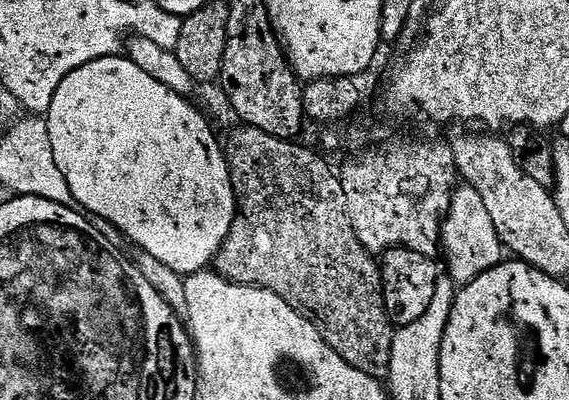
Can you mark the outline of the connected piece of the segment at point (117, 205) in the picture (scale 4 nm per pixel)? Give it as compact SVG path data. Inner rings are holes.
M117 54L98 58L94 62L86 62L86 66L71 72L62 82L62 86L58 86L46 117L50 130L50 146L54 146L54 162L58 162L58 170L62 170L66 178L66 186L70 186L70 194L74 194L77 205L85 213L93 217L101 216L106 223L113 224L122 235L129 236L133 240L132 244L137 249L158 258L158 261L164 263L170 270L178 272L182 277L192 272L205 271L215 261L216 254L238 215L225 149L221 141L220 144L216 141L207 118L191 104L192 102L189 97L179 96L174 90L162 86L162 82L150 78L146 70L138 70L138 66L134 66L134 62L129 60L127 55Z

